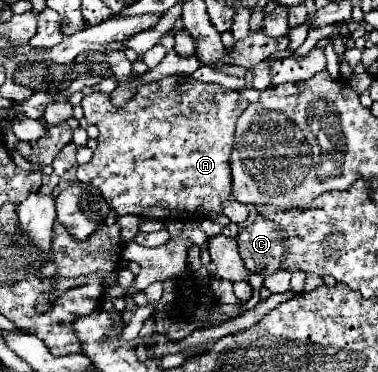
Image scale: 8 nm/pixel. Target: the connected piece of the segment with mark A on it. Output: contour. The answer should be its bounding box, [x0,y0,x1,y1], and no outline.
[78,76,248,220]

